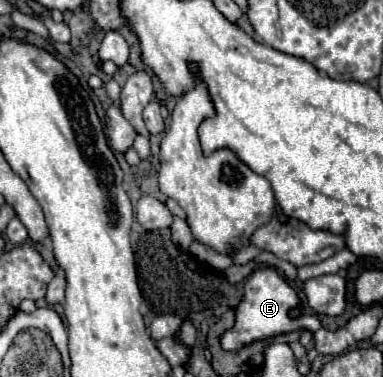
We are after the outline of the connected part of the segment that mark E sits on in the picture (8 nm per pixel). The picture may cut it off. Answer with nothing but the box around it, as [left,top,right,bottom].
[222,267,320,351]

